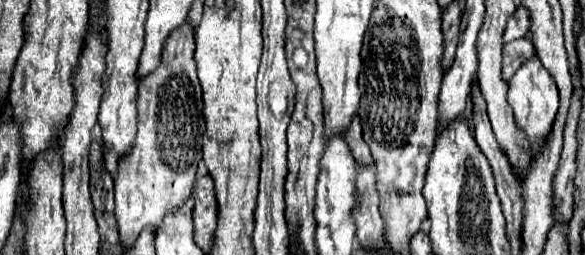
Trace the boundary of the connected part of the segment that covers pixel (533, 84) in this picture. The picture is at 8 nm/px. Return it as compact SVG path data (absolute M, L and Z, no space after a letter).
M537 57L525 61L521 65L521 69L509 79L509 93L507 93L507 101L513 107L515 113L515 123L517 127L525 133L525 137L529 139L529 151L531 151L531 161L537 159L537 155L545 149L547 145L547 137L551 133L553 127L553 119L557 115L559 109L559 93L555 87L553 77L549 75L549 71L541 65L541 61Z

